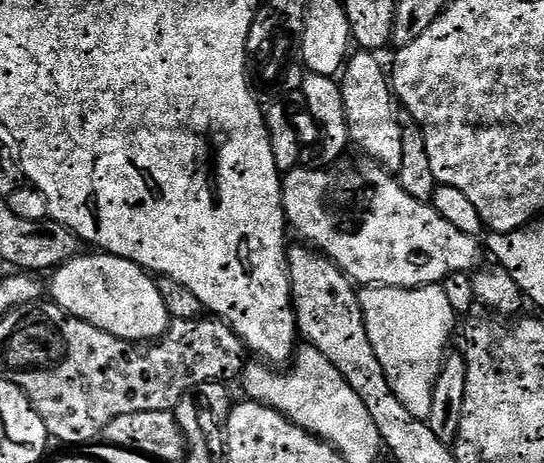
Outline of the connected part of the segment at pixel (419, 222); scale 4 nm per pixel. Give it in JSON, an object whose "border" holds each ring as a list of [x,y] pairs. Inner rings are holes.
{"border":[[[391,172],[368,173],[368,185],[377,185],[382,190],[382,201],[380,197],[372,201],[372,213],[368,213],[364,229],[354,235],[331,233],[322,239],[323,252],[357,286],[389,285],[406,289],[415,273],[416,285],[440,285],[450,274],[467,273],[481,264],[481,242],[448,223],[429,202],[406,195]],[[415,241],[416,257],[404,249],[404,245],[412,245]]]}

